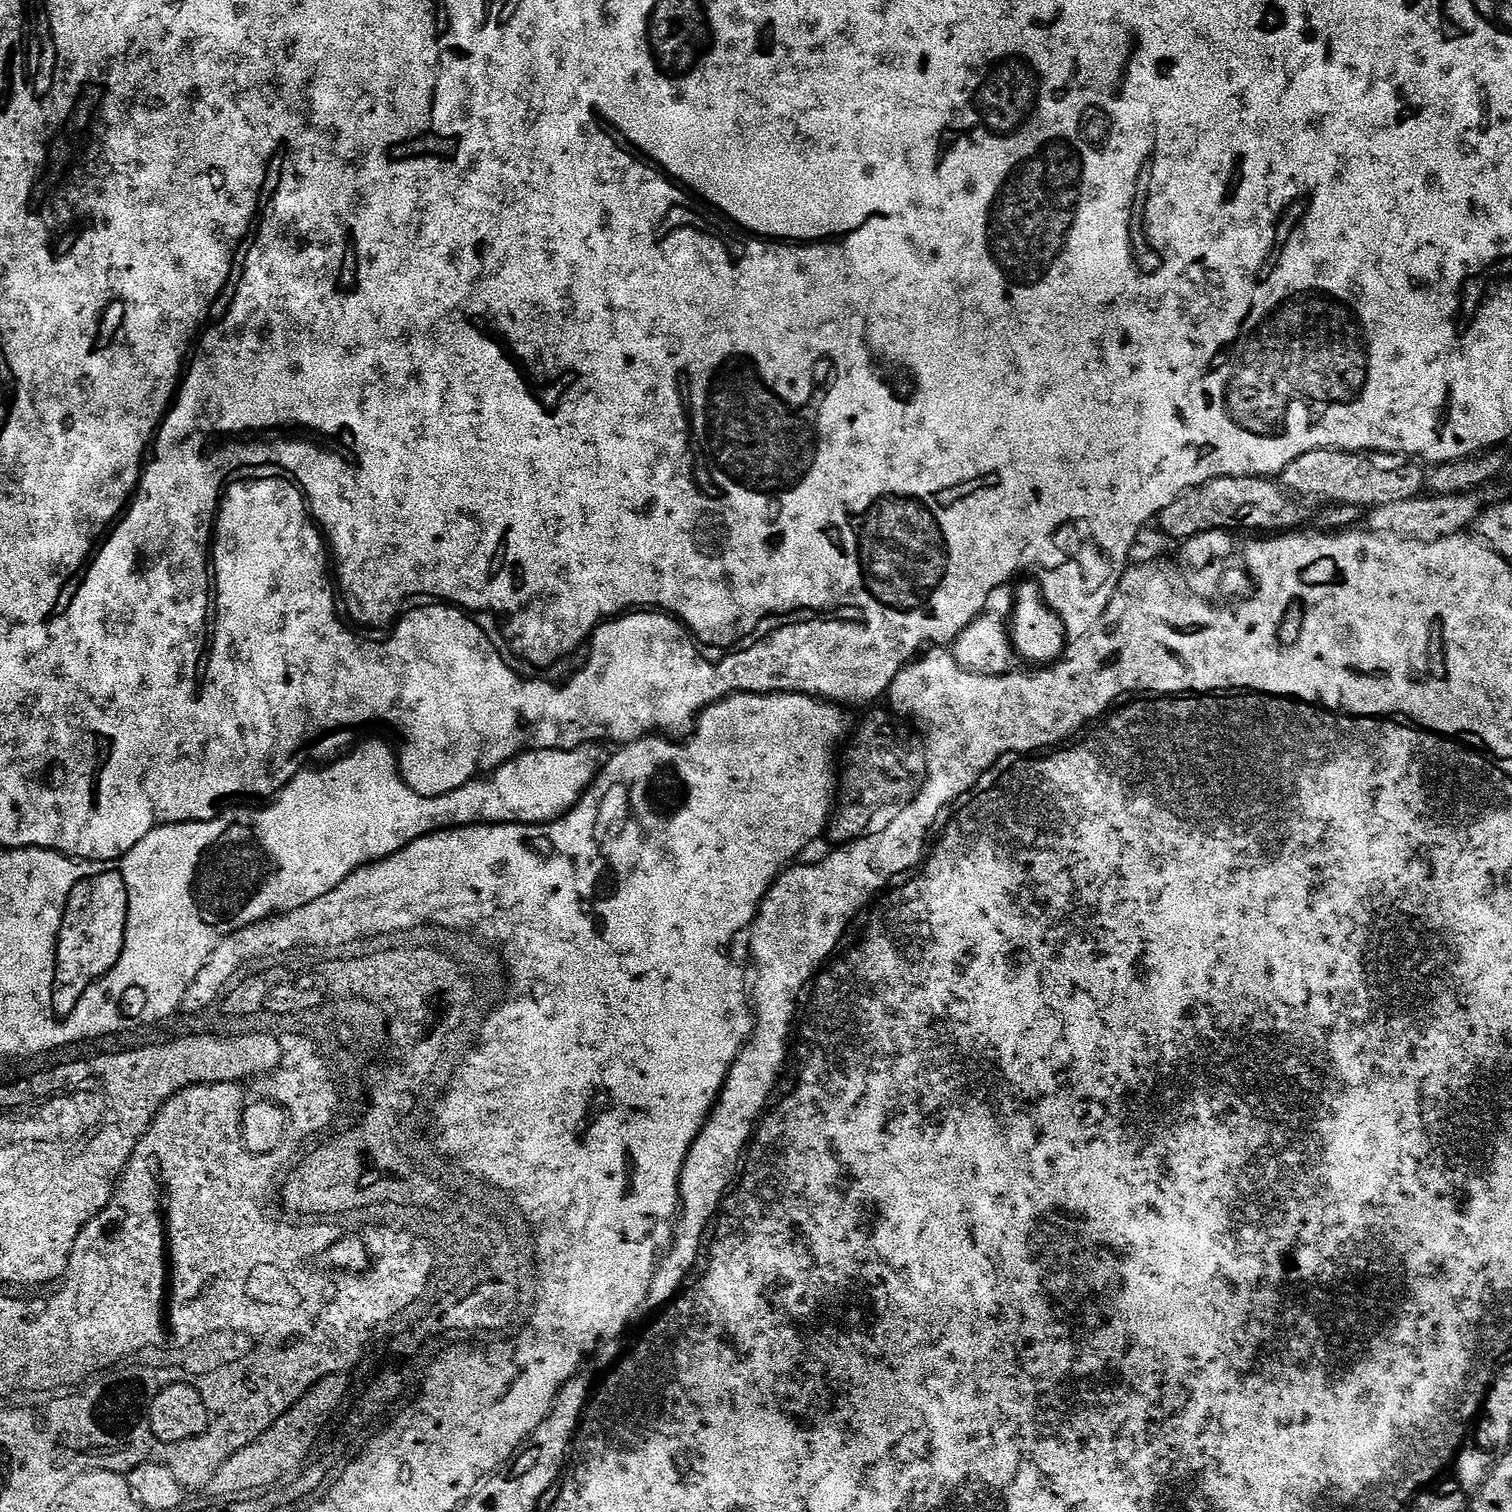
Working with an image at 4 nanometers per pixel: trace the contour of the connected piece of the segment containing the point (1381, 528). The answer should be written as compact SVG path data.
M1471 492L1454 496L1419 496L1404 502L1387 503L1386 506L1369 511L1367 527L1382 536L1392 534L1394 536L1391 537L1419 543L1444 540L1448 536L1459 535L1475 523L1484 508L1484 502L1479 496L1479 493Z

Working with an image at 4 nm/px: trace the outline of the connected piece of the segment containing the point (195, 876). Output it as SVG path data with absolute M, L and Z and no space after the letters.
M380 740L361 741L356 747L346 752L342 757L331 761L321 768L310 766L310 782L300 782L297 778L291 780L289 787L283 788L280 795L275 797L267 806L236 806L216 817L215 820L203 820L193 824L166 824L157 826L134 850L127 852L120 861L122 874L131 889L128 899L128 929L127 948L123 960L119 962L112 976L103 982L116 984L116 994L128 994L128 1010L177 1010L178 1006L186 998L186 990L190 990L193 977L198 975L201 964L211 959L210 948L216 942L228 942L239 939L242 930L251 924L262 922L271 916L278 916L282 912L298 910L298 906L306 906L306 902L314 902L322 898L331 890L338 887L350 874L367 864L374 864L378 860L384 860L387 856L393 856L401 852L406 846L412 845L418 838L429 836L432 832L445 832L448 828L465 828L471 824L543 824L544 816L544 792L565 792L564 796L571 805L576 805L583 798L586 791L584 785L584 748L574 748L570 752L562 750L538 750L537 752L521 752L510 762L506 762L496 771L481 775L479 778L464 784L458 790L441 796L424 796L418 794L400 773L397 753Z

